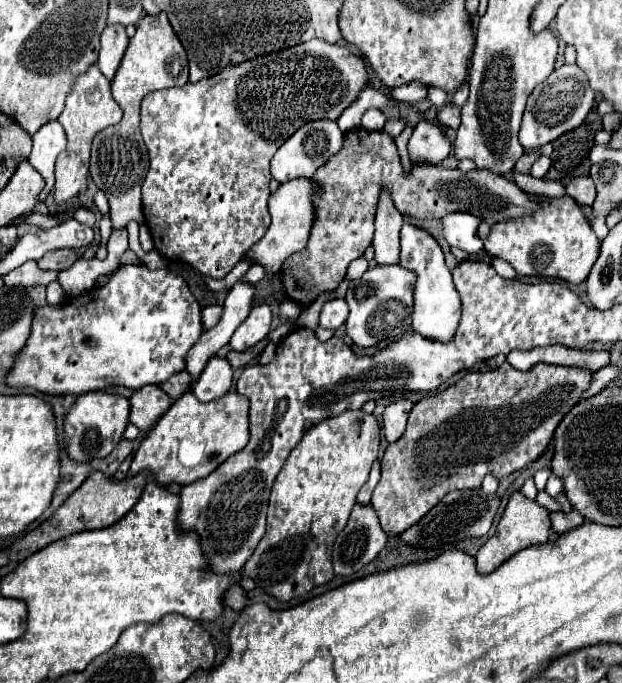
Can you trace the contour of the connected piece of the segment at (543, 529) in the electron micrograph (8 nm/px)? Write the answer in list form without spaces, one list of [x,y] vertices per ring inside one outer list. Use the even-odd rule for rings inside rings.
[[[520,491],[512,493],[504,515],[498,523],[496,533],[480,547],[476,561],[478,561],[478,573],[480,575],[488,575],[494,569],[498,569],[498,565],[502,565],[506,561],[506,557],[512,557],[514,553],[518,553],[520,549],[532,547],[532,545],[542,545],[548,543],[550,537],[550,521],[548,521],[548,509],[540,507],[536,501],[530,501],[528,497],[524,497]]]

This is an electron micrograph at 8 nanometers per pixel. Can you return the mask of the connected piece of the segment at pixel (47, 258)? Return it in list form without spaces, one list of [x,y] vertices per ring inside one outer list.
[[[58,249],[56,253],[46,253],[42,259],[38,259],[40,269],[54,269],[54,271],[64,271],[68,269],[78,257],[74,255],[72,249]]]

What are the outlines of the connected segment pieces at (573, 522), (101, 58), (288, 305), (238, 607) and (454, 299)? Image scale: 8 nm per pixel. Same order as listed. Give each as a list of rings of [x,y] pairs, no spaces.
[[[572,509],[570,513],[564,513],[564,511],[550,513],[550,519],[552,519],[552,529],[558,533],[568,533],[568,531],[580,527],[582,523],[586,523],[586,517],[576,513],[576,509]]]
[[[110,25],[104,29],[102,33],[102,47],[100,47],[100,55],[98,55],[98,65],[100,71],[104,73],[106,79],[112,81],[112,77],[116,75],[120,61],[124,57],[124,51],[128,47],[128,35],[124,25]]]
[[[284,299],[284,301],[280,303],[278,315],[280,315],[282,319],[298,319],[298,317],[300,317],[300,311],[302,311],[302,309],[298,309],[296,303],[292,303],[290,299]]]
[[[239,585],[232,586],[223,595],[223,603],[236,612],[241,612],[247,603],[246,593]]]
[[[408,223],[402,225],[400,239],[402,239],[400,265],[404,269],[410,269],[416,273],[412,329],[428,339],[450,341],[454,337],[458,321],[460,321],[460,297],[458,297],[458,291],[454,289],[450,269],[444,263],[444,253],[430,233],[426,233],[424,229],[418,229],[414,225],[408,225]]]

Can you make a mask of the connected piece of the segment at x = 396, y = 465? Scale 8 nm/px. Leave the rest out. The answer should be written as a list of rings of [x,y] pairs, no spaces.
[[[504,361],[500,367],[486,373],[466,373],[448,389],[418,401],[410,411],[404,435],[396,443],[390,443],[380,459],[382,475],[370,505],[376,511],[382,529],[388,535],[400,535],[420,521],[450,491],[478,489],[488,473],[502,479],[538,459],[562,417],[580,401],[580,393],[588,389],[590,377],[590,371],[548,363],[538,363],[524,373]]]

